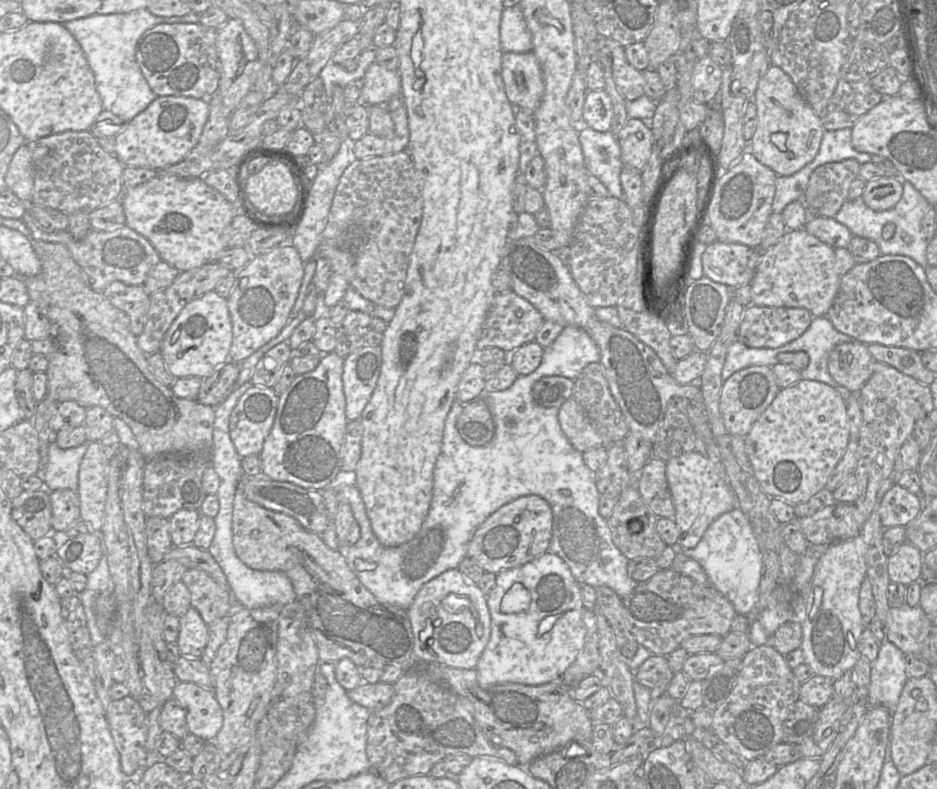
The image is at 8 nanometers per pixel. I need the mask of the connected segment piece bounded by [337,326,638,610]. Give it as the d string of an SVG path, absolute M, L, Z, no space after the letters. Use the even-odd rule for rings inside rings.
M566 326L563 328L559 336L554 340L554 342L544 348L542 361L540 365L534 370L532 373L525 375L525 376L518 376L514 383L506 390L498 391L493 389L485 389L481 395L476 399L483 399L484 402L487 404L490 413L492 415L494 424L495 424L495 435L493 440L486 446L483 447L474 447L466 443L459 434L457 429L457 420L463 410L464 404L459 402L459 400L455 399L447 416L445 419L444 424L444 431L443 431L443 439L441 445L441 451L437 460L435 462L434 473L433 473L433 492L432 492L432 499L428 514L422 523L422 526L416 536L411 539L410 541L396 546L396 547L385 547L383 546L371 528L370 520L366 513L366 508L364 501L361 497L360 491L356 487L356 485L348 485L344 486L340 489L337 489L337 498L339 501L344 501L349 504L351 507L353 516L360 527L360 539L353 545L345 544L338 547L338 551L343 555L346 560L346 563L350 570L355 574L358 580L365 586L373 595L374 597L380 602L384 604L390 604L393 606L397 606L407 610L410 605L412 604L416 594L421 589L421 587L432 580L433 578L439 576L443 572L450 570L450 569L457 569L460 562L464 557L467 556L467 550L469 543L477 530L477 528L496 510L501 508L503 505L526 495L537 495L545 499L552 509L553 514L553 526L552 526L552 538L549 545L549 551L552 552L559 557L561 557L565 563L570 568L570 571L573 577L580 583L580 584L587 584L592 587L598 586L607 586L613 589L620 598L627 596L636 586L637 582L630 578L627 573L627 565L629 559L623 555L623 553L616 547L616 545L612 541L611 531L608 527L607 520L605 520L599 514L599 498L600 493L597 490L596 483L595 483L595 472L590 470L587 465L584 463L582 458L582 452L576 450L564 434L561 429L559 420L558 420L558 411L559 408L555 407L542 407L538 405L532 396L532 387L534 383L540 380L544 376L563 376L569 379L575 380L580 372L590 363L600 362L600 350L591 336L583 329L575 326Z

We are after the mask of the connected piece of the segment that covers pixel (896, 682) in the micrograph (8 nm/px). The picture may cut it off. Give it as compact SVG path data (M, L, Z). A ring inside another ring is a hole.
M884 640L880 643L878 657L872 663L871 682L867 696L869 706L881 705L893 714L907 680L905 654L894 643Z

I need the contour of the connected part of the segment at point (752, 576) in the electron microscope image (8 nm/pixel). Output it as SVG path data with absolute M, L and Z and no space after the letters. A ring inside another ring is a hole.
M738 506L716 518L699 543L682 553L702 566L709 583L732 603L736 614L748 617L758 599L763 561L750 521Z

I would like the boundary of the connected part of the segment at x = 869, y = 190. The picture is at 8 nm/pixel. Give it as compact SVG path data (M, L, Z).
M880 177L866 182L861 198L872 210L885 211L898 203L902 193L901 178Z

